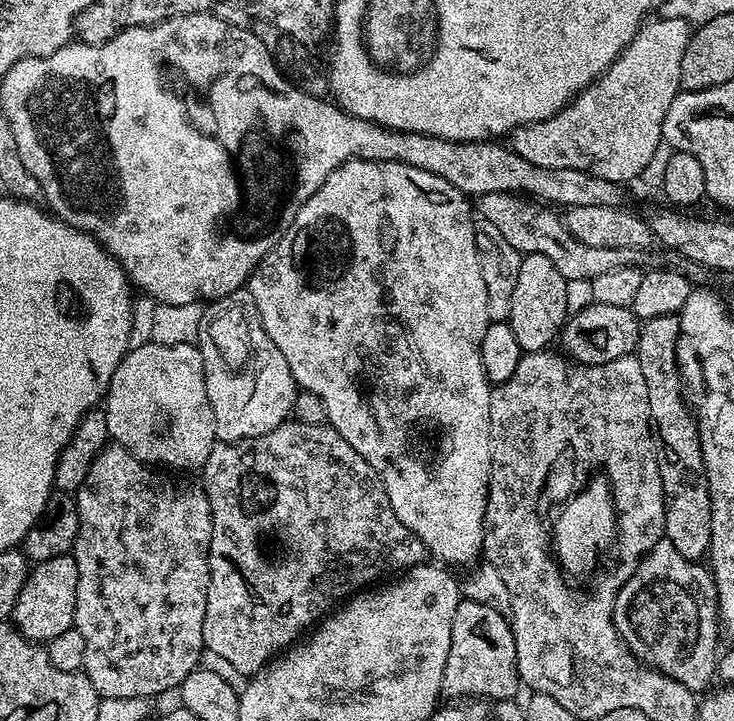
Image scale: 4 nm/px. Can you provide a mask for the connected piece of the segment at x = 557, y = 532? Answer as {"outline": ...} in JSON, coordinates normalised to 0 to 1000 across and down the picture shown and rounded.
{"outline":[[[808,659],[764,705],[768,706],[759,713],[757,728],[753,725],[749,732],[755,775],[775,800],[801,799],[812,788],[817,760],[832,761],[839,748],[839,703],[834,695],[834,675],[822,659]]]}

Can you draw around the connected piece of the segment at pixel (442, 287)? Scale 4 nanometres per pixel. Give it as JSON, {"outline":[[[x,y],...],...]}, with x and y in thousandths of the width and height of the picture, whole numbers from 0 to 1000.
{"outline":[[[473,222],[460,236],[417,275],[410,288],[402,290],[396,315],[409,316],[398,327],[398,340],[387,350],[386,337],[375,338],[354,361],[335,395],[338,406],[351,424],[351,436],[362,463],[390,491],[395,519],[413,542],[433,546],[444,563],[446,587],[452,589],[520,663],[531,702],[542,713],[542,724],[561,736],[578,753],[579,767],[601,784],[638,782],[655,775],[659,764],[659,714],[665,689],[665,659],[670,650],[670,609],[668,607],[668,552],[672,534],[657,513],[657,463],[666,452],[662,436],[662,391],[657,391],[657,369],[651,369],[649,345],[649,305],[646,288],[613,252],[569,236],[569,230],[549,227],[545,222]]]}

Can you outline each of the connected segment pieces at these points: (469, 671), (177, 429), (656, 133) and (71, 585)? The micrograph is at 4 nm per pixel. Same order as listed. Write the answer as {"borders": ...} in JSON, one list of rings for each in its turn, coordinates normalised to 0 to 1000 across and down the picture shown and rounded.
{"borders":[[[[628,831],[619,846],[619,868],[613,868],[613,907],[608,907],[608,924],[602,929],[601,967],[616,974],[634,968],[695,971],[704,964],[703,954],[708,953],[700,879],[693,859],[668,840]]],[[[203,473],[177,483],[151,521],[142,573],[149,606],[204,646],[222,646],[243,655],[277,650],[286,624],[296,614],[290,569],[281,548],[278,503],[271,481],[264,477],[221,479]]],[[[901,21],[898,26],[884,26],[873,33],[850,74],[830,92],[828,98],[819,103],[797,128],[785,132],[785,137],[778,139],[759,161],[713,173],[696,184],[695,204],[717,219],[717,225],[728,225],[728,230],[798,236],[815,247],[826,247],[826,252],[846,258],[854,257],[854,250],[872,247],[902,196],[907,153],[913,153],[913,141],[918,141],[921,129],[928,126],[929,75],[935,75],[935,64],[946,43],[944,35],[929,25]]],[[[97,768],[45,781],[16,842],[15,864],[38,888],[64,890],[79,885],[104,864],[105,818],[106,791]]]]}

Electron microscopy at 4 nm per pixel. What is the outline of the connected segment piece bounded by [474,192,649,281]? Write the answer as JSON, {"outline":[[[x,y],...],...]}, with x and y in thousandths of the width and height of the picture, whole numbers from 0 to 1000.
{"outline":[[[696,266],[662,269],[647,279],[646,288],[653,304],[673,308],[673,313],[684,319],[689,336],[695,336],[700,347],[706,347],[710,352],[721,350],[744,352],[744,358],[749,358],[749,363],[760,369],[760,380],[766,380],[766,386],[772,390],[808,388],[815,386],[815,380],[827,380],[830,374],[842,374],[847,369],[876,373],[884,365],[881,363],[884,351],[876,344],[798,341],[798,336],[782,330],[770,301],[762,293],[736,280],[721,280],[708,269]]]}

